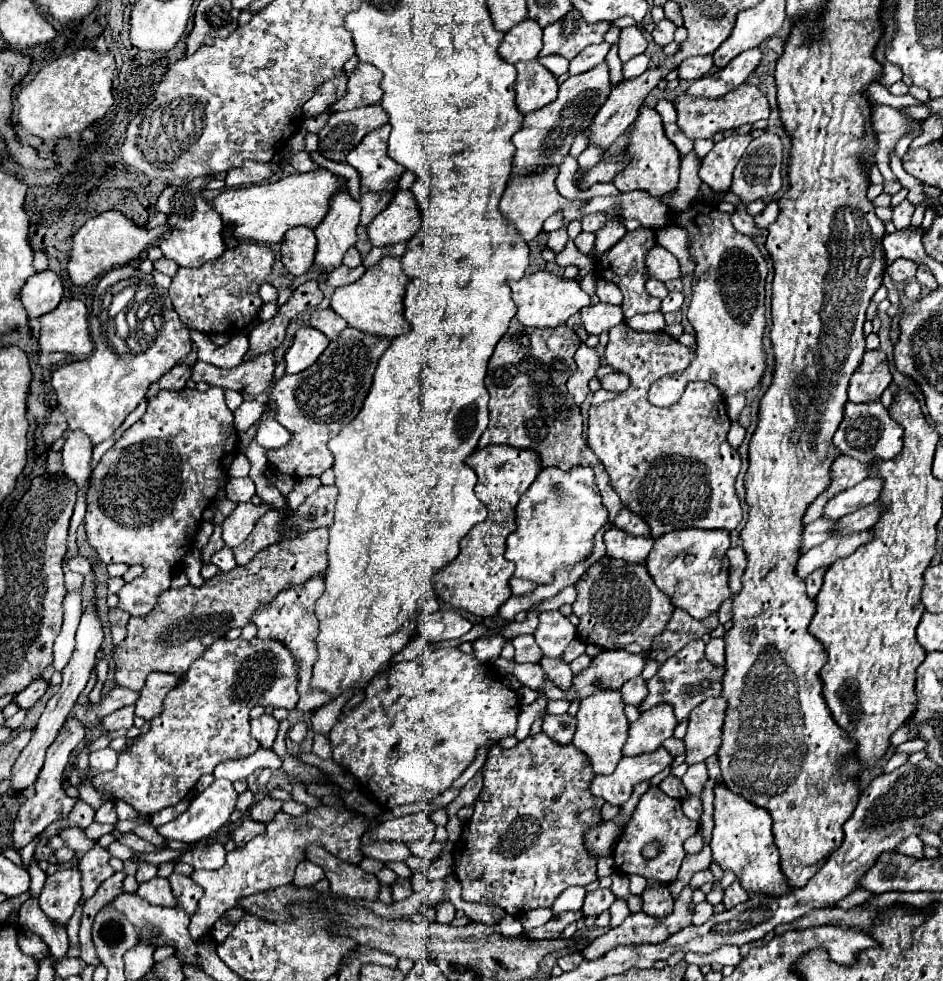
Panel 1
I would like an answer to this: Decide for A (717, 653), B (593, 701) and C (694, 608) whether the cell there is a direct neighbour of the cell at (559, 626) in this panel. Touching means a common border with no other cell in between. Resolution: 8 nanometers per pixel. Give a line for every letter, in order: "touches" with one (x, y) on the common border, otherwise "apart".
A: apart
B: apart
C: apart

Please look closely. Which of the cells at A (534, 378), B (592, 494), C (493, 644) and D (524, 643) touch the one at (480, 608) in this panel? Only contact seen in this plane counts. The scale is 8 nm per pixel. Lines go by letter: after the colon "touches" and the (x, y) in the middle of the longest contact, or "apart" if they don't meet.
A: touches (515, 447)
B: touches (515, 524)
C: apart
D: apart

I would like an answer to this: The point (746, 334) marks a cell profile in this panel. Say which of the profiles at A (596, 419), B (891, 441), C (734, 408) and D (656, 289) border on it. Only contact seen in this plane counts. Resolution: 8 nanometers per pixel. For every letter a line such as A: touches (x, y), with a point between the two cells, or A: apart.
A: touches (685, 385)
B: apart
C: touches (735, 394)
D: apart

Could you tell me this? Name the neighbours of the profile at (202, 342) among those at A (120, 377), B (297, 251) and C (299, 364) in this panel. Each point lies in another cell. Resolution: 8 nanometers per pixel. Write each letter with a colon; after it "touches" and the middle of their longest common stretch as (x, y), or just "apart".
A: touches (190, 336)
B: apart
C: apart

